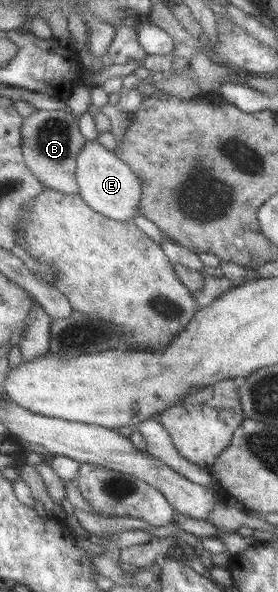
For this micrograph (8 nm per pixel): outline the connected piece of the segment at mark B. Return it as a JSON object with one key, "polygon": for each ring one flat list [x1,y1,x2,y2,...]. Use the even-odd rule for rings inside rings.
{"polygon":[[39,109,34,115,25,118,23,127,23,148,30,169,34,170,46,186,62,191,66,195,81,193,77,176,79,155,88,139,80,131,80,120,76,121,73,111]]}

